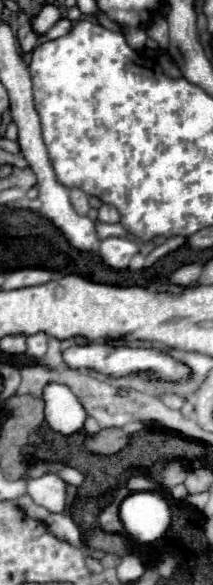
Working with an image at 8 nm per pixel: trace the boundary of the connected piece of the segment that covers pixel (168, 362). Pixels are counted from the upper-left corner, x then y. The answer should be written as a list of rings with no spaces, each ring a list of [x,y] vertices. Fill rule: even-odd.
[[[84,344],[84,346],[72,346],[68,350],[64,350],[64,364],[68,368],[92,368],[104,374],[110,374],[114,378],[130,374],[130,372],[150,372],[152,376],[164,378],[164,380],[184,380],[188,376],[188,368],[180,362],[176,362],[174,358],[166,356],[160,350],[154,348],[146,348],[146,350],[132,350],[132,348],[114,348],[110,344]]]

